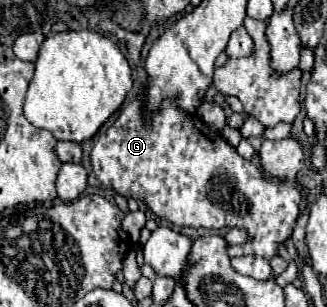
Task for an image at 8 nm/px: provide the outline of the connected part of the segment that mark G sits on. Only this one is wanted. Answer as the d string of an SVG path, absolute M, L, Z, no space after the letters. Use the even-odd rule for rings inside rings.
M139 93L123 111L121 115L117 117L117 121L95 141L93 149L91 149L91 165L93 165L93 173L95 177L105 185L105 187L111 187L115 193L123 195L123 197L133 197L137 201L143 201L159 219L165 219L169 221L171 225L175 227L203 227L203 229L223 229L223 227L235 227L235 229L243 229L247 233L247 243L243 245L235 245L235 247L229 247L229 257L243 257L243 255L255 255L255 257L265 257L265 259L271 259L279 253L279 247L291 239L293 231L295 231L295 225L297 225L297 217L301 213L301 193L299 189L291 183L291 181L283 181L283 179L275 179L275 177L265 177L263 169L261 167L255 167L253 161L247 161L243 157L239 157L237 149L219 133L219 131L213 131L207 123L201 121L201 117L193 115L193 113L187 113L183 109L177 107L175 99L163 99L159 109L157 111L151 111L147 115L147 95L145 93Z

